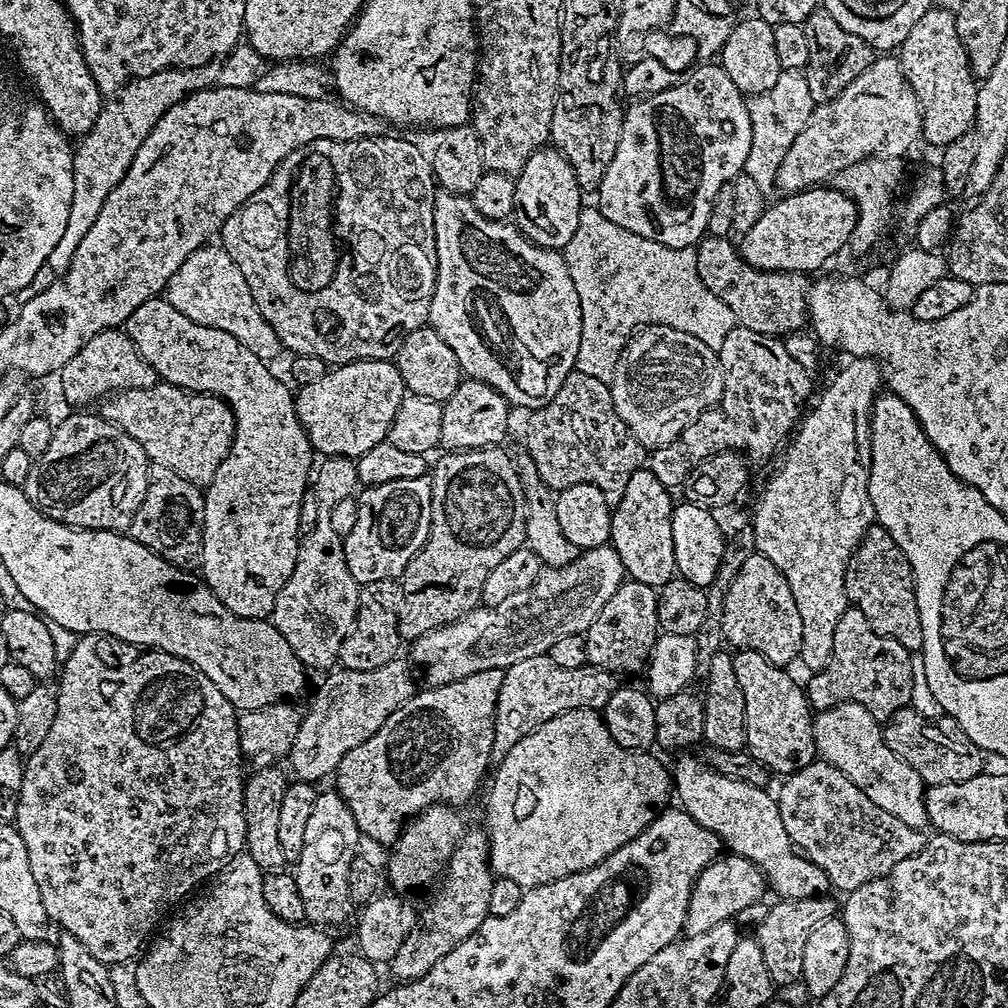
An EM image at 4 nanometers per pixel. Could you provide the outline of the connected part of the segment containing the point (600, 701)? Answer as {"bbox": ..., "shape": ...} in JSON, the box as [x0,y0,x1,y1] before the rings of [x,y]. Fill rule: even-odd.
{"bbox":[493,654,618,753],"shape":[[[528,654],[524,662],[506,668],[496,703],[493,753],[508,752],[510,746],[514,746],[514,742],[526,738],[526,734],[550,722],[550,718],[558,718],[558,714],[566,714],[579,708],[604,709],[606,702],[610,702],[612,693],[618,687],[618,681],[611,676],[612,674],[607,668],[591,666],[563,669],[544,654]]]}

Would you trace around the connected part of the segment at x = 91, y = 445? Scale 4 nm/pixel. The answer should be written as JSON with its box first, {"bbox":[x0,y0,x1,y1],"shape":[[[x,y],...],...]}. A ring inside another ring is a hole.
{"bbox":[24,411,150,532],"shape":[[[76,411],[53,425],[50,444],[39,459],[26,470],[24,492],[41,512],[60,524],[97,532],[123,532],[130,527],[148,489],[150,461],[140,443],[122,431],[116,424],[102,419],[97,413],[82,414]]]}

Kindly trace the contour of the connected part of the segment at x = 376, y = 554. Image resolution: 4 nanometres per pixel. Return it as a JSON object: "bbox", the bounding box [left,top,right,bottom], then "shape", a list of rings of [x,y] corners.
{"bbox":[343,475,434,585],"shape":[[[427,475],[410,478],[402,482],[386,482],[368,486],[359,493],[356,509],[358,522],[354,522],[354,530],[343,537],[344,561],[357,585],[373,584],[379,580],[395,581],[403,576],[404,568],[423,548],[424,543],[434,532],[434,511],[432,512],[432,484]]]}

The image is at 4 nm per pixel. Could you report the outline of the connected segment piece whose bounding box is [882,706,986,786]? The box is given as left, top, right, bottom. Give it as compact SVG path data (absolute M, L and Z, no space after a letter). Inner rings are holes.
M912 706L897 708L887 720L888 725L885 723L882 728L886 746L890 746L890 750L894 750L896 756L911 766L925 785L962 782L985 771L985 753L976 744L971 744L963 732L947 732L944 728L935 728L934 725L927 724L922 717L916 716Z

